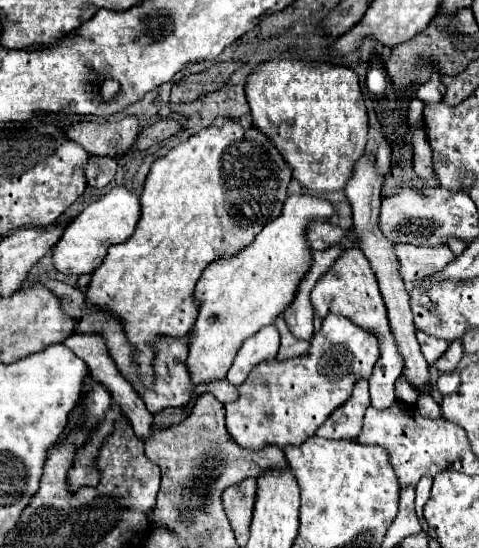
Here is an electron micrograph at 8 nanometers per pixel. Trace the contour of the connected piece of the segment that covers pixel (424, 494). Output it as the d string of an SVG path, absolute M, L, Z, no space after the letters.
M419 482L415 486L415 494L417 494L417 498L415 498L415 512L417 512L417 518L421 522L423 522L423 506L429 500L429 492L431 492L431 484L427 484L427 482Z

